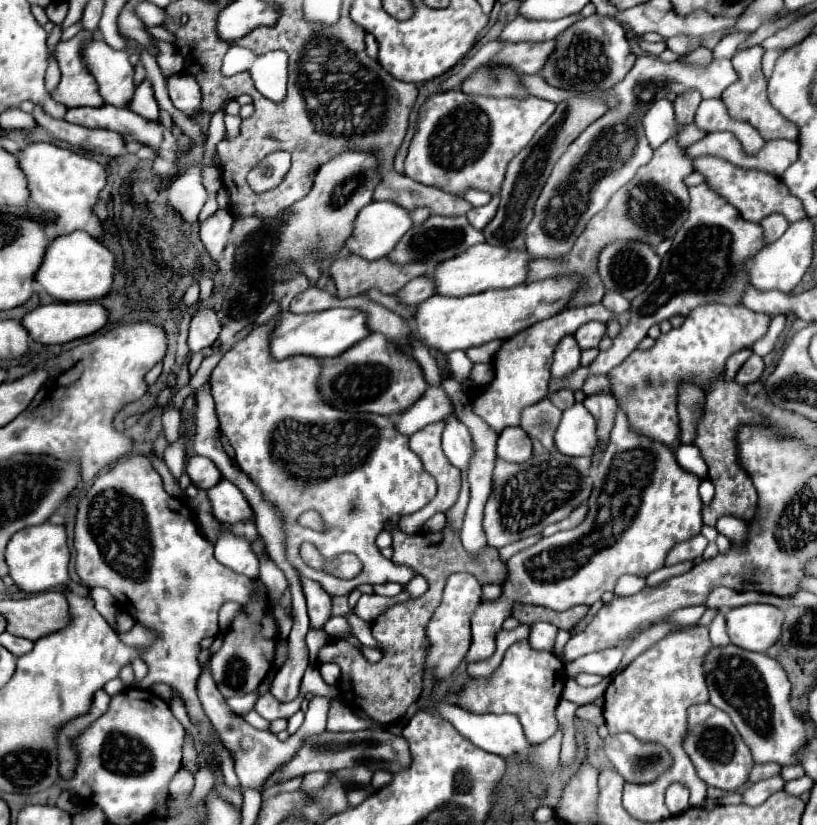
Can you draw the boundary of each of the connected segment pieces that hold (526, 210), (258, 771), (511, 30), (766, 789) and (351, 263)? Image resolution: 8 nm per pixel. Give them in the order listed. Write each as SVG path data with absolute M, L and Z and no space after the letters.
M590 92L582 98L570 98L570 100L560 102L556 106L554 114L546 120L546 124L540 126L540 130L534 134L530 144L512 158L512 162L508 164L508 170L506 170L506 178L502 182L498 212L492 218L492 222L482 230L486 242L500 244L504 240L510 240L510 246L524 248L522 230L526 230L526 224L534 216L534 202L536 202L542 186L546 184L550 170L554 168L554 162L566 152L570 142L586 126L590 126L594 120L598 120L606 112L606 104L602 100L596 100L596 96L602 96L602 94L604 92Z
M204 668L202 676L198 678L198 698L200 698L200 704L204 708L204 714L208 716L208 720L212 722L214 730L218 732L218 736L222 738L222 744L224 748L232 754L232 760L234 760L234 768L236 768L236 774L238 774L238 780L240 780L240 786L242 788L256 788L260 790L260 786L266 782L266 778L284 762L288 762L296 750L298 750L298 744L302 744L306 738L326 730L326 716L328 716L328 710L330 710L330 700L328 696L314 696L310 700L310 706L308 706L308 712L306 712L306 720L304 724L300 726L300 730L296 734L292 734L286 742L280 742L276 738L276 734L272 732L262 732L262 730L256 730L254 726L250 726L248 722L244 722L244 718L240 718L238 714L234 714L224 696L220 694L220 690L214 686L214 680L212 680L212 674L210 674L210 668Z
M580 14L566 16L566 18L554 20L554 22L550 22L550 20L530 20L526 16L518 16L516 20L512 20L504 28L500 38L504 42L544 42L544 40L552 40L558 34L562 34L576 20L580 20Z
M772 776L772 778L760 780L760 782L752 784L750 788L746 788L746 790L742 792L744 802L750 804L750 806L758 806L758 804L762 804L768 796L772 796L772 794L778 792L778 790L782 790L784 784L786 784L786 780L784 780L782 776Z
M348 254L348 256L340 256L336 258L330 268L328 268L328 274L336 286L336 296L338 298L348 298L348 296L356 296L356 294L362 294L370 288L378 288L382 294L396 294L402 286L406 286L412 278L416 276L422 276L426 274L426 268L428 264L410 264L410 266L394 266L392 262L388 262L386 258L382 260L366 260L362 256L356 256L356 254Z

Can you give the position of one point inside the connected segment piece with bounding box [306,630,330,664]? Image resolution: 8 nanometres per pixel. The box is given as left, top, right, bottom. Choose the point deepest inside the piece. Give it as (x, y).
(315, 639)

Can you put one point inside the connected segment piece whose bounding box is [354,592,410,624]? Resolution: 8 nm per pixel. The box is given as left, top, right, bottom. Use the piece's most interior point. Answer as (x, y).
(370, 606)

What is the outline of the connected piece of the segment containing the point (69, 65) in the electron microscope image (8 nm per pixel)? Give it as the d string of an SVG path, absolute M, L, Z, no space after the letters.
M82 30L72 40L62 40L54 46L54 60L60 68L60 82L50 96L66 108L102 106L102 98L98 98L98 86L88 70L82 68L80 58L82 44L92 36L92 32Z

